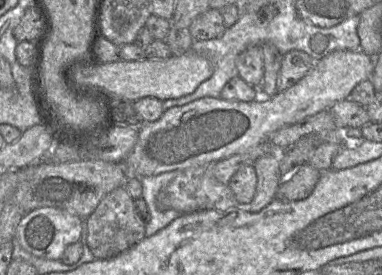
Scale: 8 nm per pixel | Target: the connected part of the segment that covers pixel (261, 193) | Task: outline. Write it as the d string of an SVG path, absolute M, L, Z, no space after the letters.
M273 152L257 159L253 164L257 175L256 193L248 205L238 205L253 213L261 211L269 205L276 197L282 176L279 169L279 154Z

